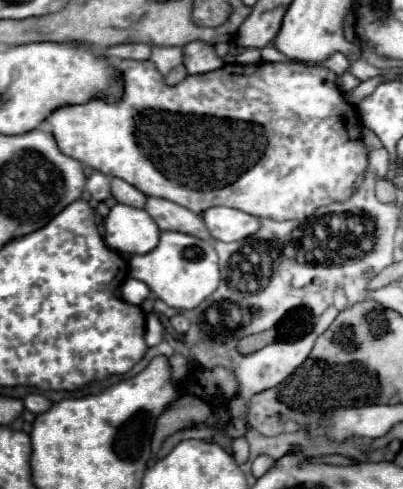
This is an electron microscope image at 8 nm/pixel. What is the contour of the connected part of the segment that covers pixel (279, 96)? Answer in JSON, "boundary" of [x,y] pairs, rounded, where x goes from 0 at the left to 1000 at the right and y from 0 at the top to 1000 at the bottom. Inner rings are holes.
{"boundary":[[[298,121],[293,149],[298,149],[298,170],[303,170],[303,194],[293,207],[268,211],[238,198],[203,215],[159,215],[149,223],[134,223],[114,239],[114,260],[134,276],[144,305],[159,317],[258,358],[308,366],[367,403],[402,403],[402,407],[432,411],[462,427],[476,427],[481,436],[501,436],[506,427],[531,423],[531,419],[556,419],[556,423],[610,431],[630,444],[670,444],[685,452],[710,452],[710,448],[759,448],[799,419],[814,419],[824,411],[859,411],[873,399],[873,387],[903,366],[903,350],[913,342],[913,325],[908,325],[913,309],[893,288],[893,243],[883,247],[883,223],[873,219],[873,252],[868,252],[868,211],[849,198],[849,186],[834,178],[834,149],[824,149],[819,141],[759,137],[749,129],[640,129],[640,133],[566,129],[506,153],[467,153],[452,170],[432,178],[407,174],[407,157],[392,149],[392,141],[372,125]]]}

